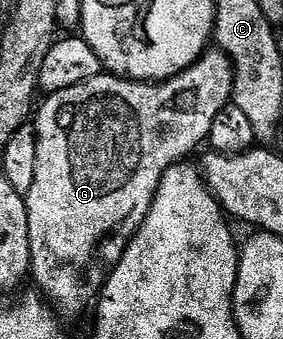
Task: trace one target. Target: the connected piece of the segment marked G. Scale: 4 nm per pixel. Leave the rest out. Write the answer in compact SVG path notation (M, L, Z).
M201 58L177 76L159 82L101 74L83 80L78 86L51 93L41 108L39 105L34 116L38 163L34 186L30 186L26 197L32 259L30 276L48 291L47 299L53 305L61 304L68 312L79 310L84 300L79 288L80 271L91 262L92 251L135 212L140 218L148 213L166 170L187 161L188 155L207 141L218 110L231 101L232 81L231 75L212 76L211 62Z

